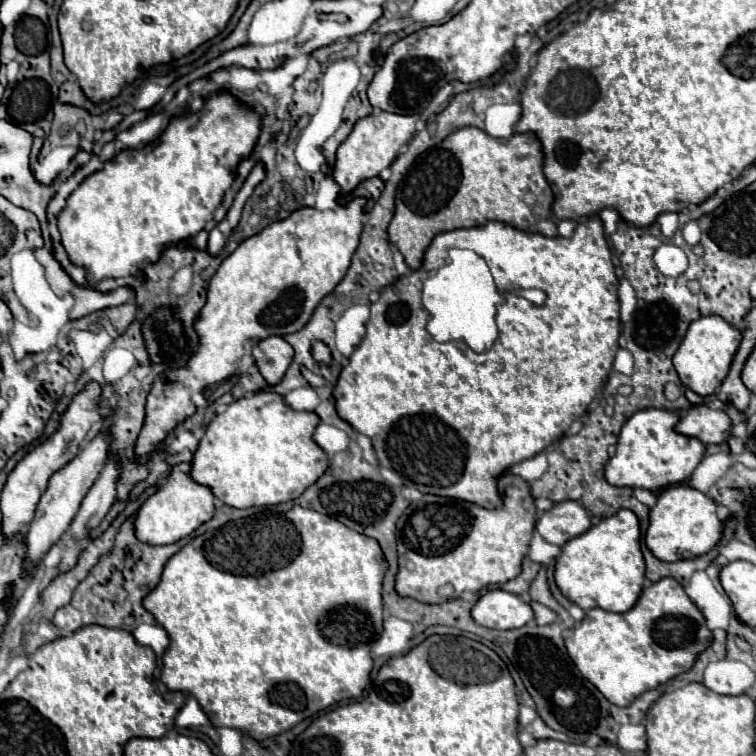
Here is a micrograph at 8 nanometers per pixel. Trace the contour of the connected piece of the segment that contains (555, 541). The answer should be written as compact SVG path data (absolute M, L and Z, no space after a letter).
M560 501L550 511L540 513L536 531L552 545L564 545L568 539L590 529L590 515L578 501Z

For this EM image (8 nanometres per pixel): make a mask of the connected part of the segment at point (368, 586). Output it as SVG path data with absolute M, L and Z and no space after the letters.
M294 505L286 513L264 511L246 519L236 519L226 523L224 527L216 529L214 533L204 533L194 537L188 545L184 545L178 553L174 553L168 563L164 565L160 583L144 597L144 607L154 615L156 623L168 631L170 645L162 657L162 675L160 681L170 691L182 691L200 703L202 711L210 719L214 727L232 727L244 735L250 735L256 741L280 735L292 729L302 719L316 715L330 705L336 705L344 699L360 697L368 675L372 671L372 657L370 647L382 633L382 577L386 573L386 559L376 539L350 531L346 525L330 519L328 515L316 513L312 509L304 509Z

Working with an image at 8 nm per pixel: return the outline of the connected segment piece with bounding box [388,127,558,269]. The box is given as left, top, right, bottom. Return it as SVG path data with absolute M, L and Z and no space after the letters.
M462 127L448 135L440 145L424 151L408 169L396 191L396 211L388 225L388 237L404 255L410 269L422 265L422 255L434 235L462 227L480 227L488 221L502 221L528 233L554 237L556 221L552 219L552 191L542 173L542 149L534 133L514 133L510 139L494 139L478 127Z

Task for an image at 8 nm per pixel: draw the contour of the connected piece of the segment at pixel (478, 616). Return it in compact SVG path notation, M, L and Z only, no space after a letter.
M502 589L484 593L472 607L472 619L488 629L518 629L532 617L534 613L526 601Z

